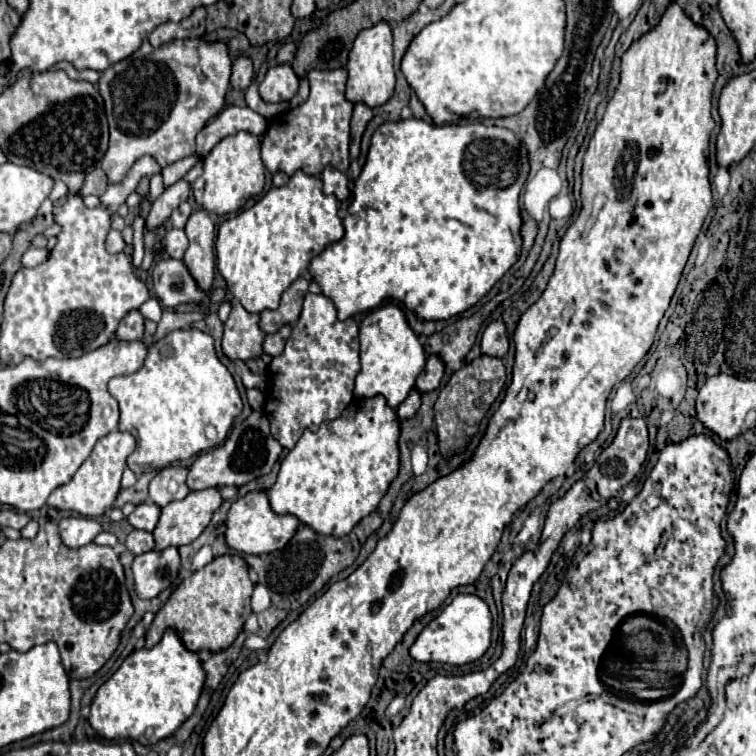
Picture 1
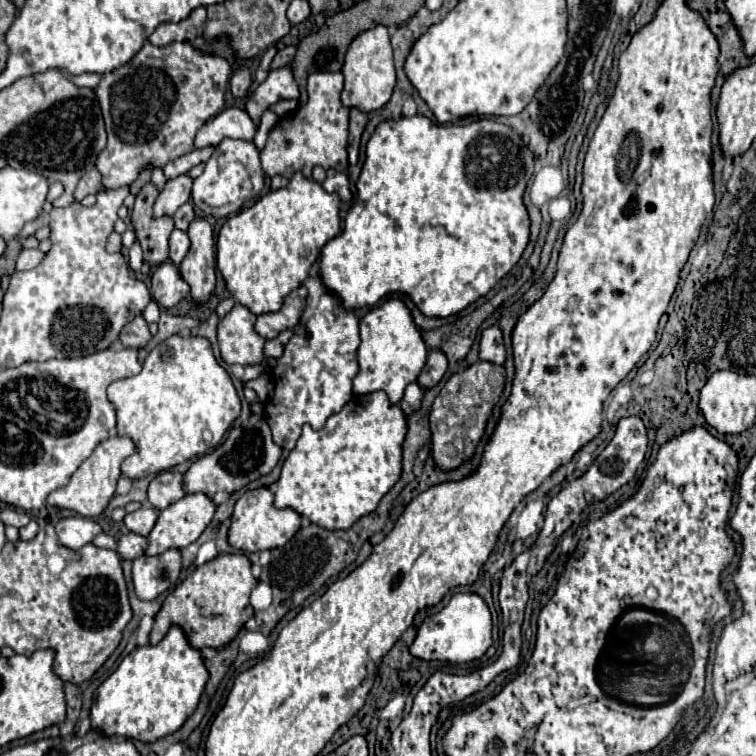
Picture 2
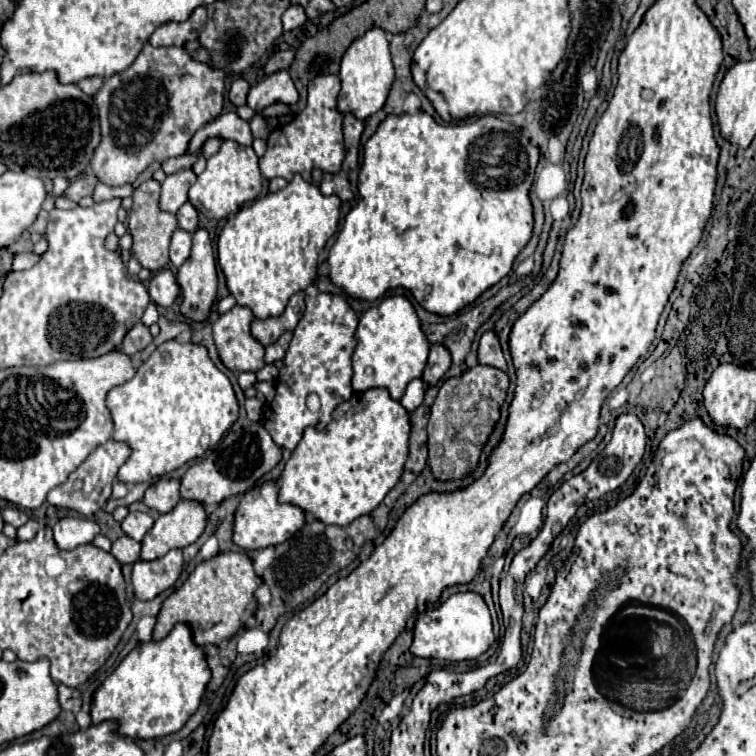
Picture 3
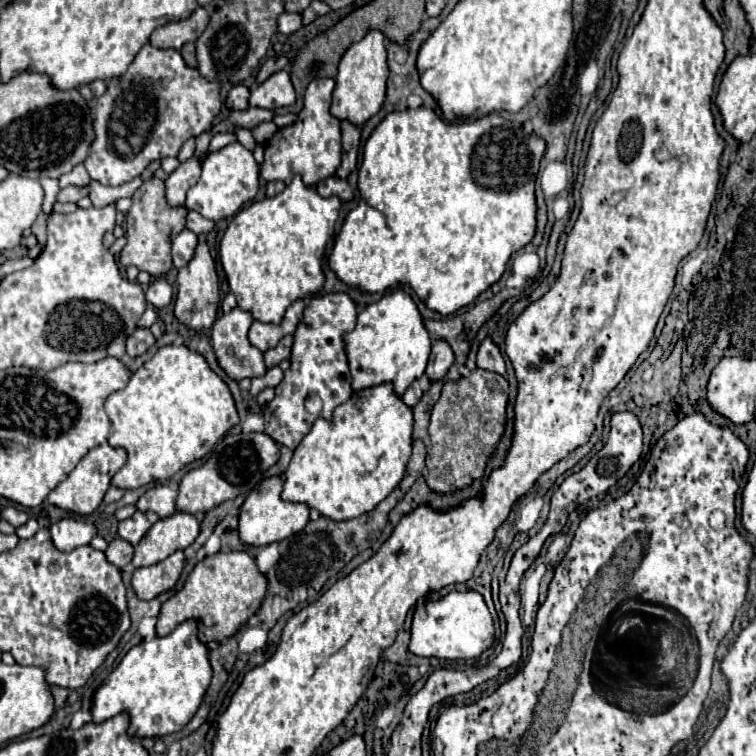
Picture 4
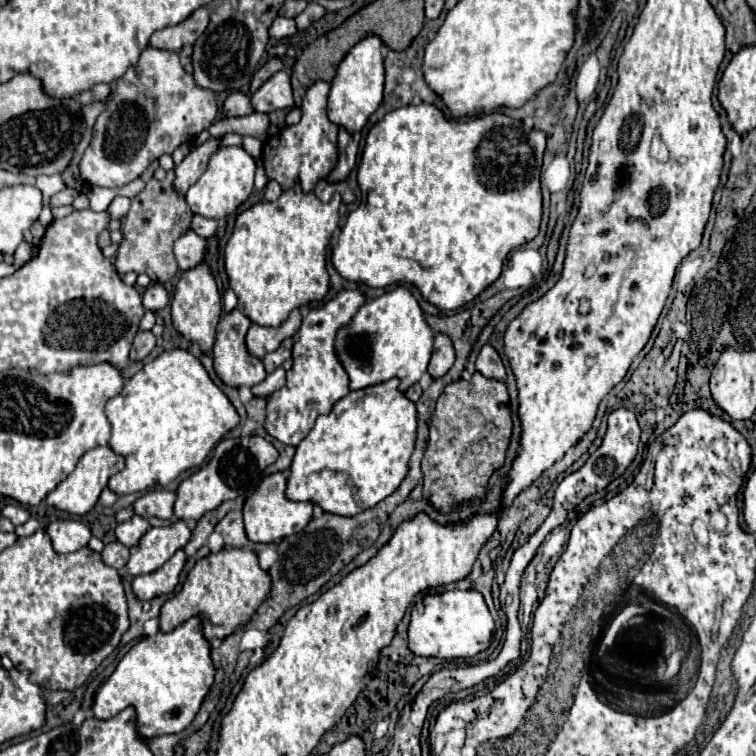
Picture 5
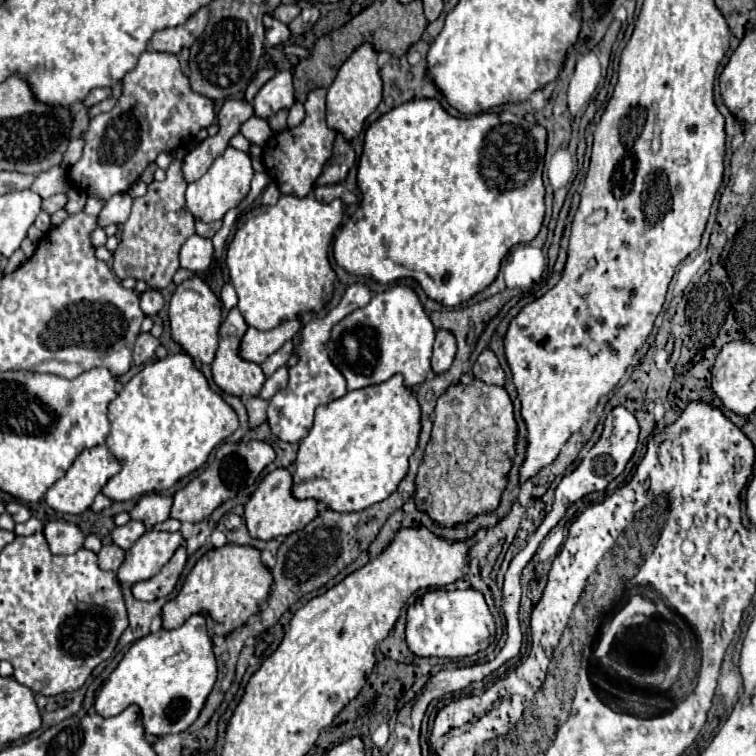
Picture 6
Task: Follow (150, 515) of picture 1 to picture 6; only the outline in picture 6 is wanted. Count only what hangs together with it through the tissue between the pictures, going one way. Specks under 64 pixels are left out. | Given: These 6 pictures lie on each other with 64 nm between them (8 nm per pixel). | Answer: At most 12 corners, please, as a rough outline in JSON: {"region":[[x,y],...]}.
{"region":[[130,520],[114,528],[112,540],[122,550],[128,550],[146,526]]}

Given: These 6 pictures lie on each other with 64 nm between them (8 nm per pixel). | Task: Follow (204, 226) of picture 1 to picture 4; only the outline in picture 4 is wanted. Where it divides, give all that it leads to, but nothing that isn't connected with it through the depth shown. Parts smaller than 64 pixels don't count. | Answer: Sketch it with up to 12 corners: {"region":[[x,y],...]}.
{"region":[[204,240],[178,270],[174,316],[208,334],[218,276]]}

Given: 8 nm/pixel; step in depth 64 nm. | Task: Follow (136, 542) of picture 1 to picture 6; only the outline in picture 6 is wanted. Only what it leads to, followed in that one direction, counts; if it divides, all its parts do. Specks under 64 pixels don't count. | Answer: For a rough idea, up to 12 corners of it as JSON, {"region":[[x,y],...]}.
{"region":[[116,544],[102,546],[98,566],[116,572],[124,550]]}

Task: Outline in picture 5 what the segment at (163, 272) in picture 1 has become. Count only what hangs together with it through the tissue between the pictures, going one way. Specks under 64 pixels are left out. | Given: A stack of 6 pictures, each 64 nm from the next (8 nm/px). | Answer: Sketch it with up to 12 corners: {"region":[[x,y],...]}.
{"region":[[150,284],[142,294],[146,310],[156,312],[168,304],[162,284]]}

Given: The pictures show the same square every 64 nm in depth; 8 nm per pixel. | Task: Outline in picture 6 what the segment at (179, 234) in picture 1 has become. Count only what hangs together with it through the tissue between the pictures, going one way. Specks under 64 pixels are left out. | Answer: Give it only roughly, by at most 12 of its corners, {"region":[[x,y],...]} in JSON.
{"region":[[194,234],[180,250],[180,266],[194,274],[208,270],[212,240]]}

